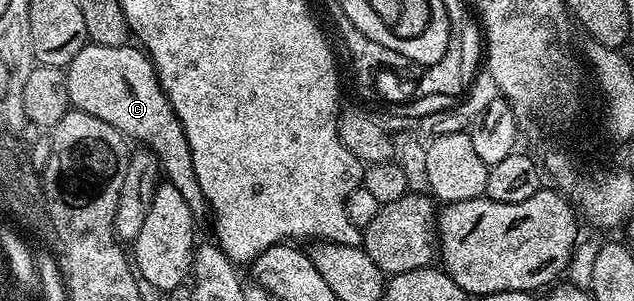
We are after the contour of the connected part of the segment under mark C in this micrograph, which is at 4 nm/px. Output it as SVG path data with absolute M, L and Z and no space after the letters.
M86 44L66 66L67 83L71 90L72 106L89 115L97 115L97 119L105 119L107 125L112 125L116 131L135 143L142 143L159 158L159 164L166 180L181 191L185 203L189 203L189 211L196 219L208 216L207 200L201 191L201 183L197 183L197 171L193 171L193 155L189 151L187 136L183 130L183 124L179 122L175 108L169 103L167 93L161 87L159 76L155 74L155 66L151 58L142 48L134 44L118 45L117 47L105 47L104 45Z

